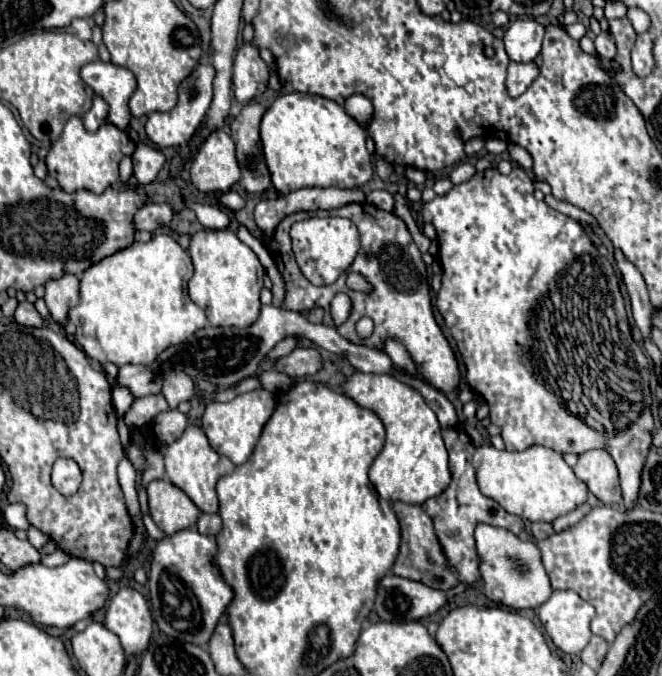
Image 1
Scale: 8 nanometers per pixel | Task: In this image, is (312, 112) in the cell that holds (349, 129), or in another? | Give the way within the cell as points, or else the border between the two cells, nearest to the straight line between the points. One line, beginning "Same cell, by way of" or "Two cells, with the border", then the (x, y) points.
Same cell, by way of (338, 141), (312, 121)

